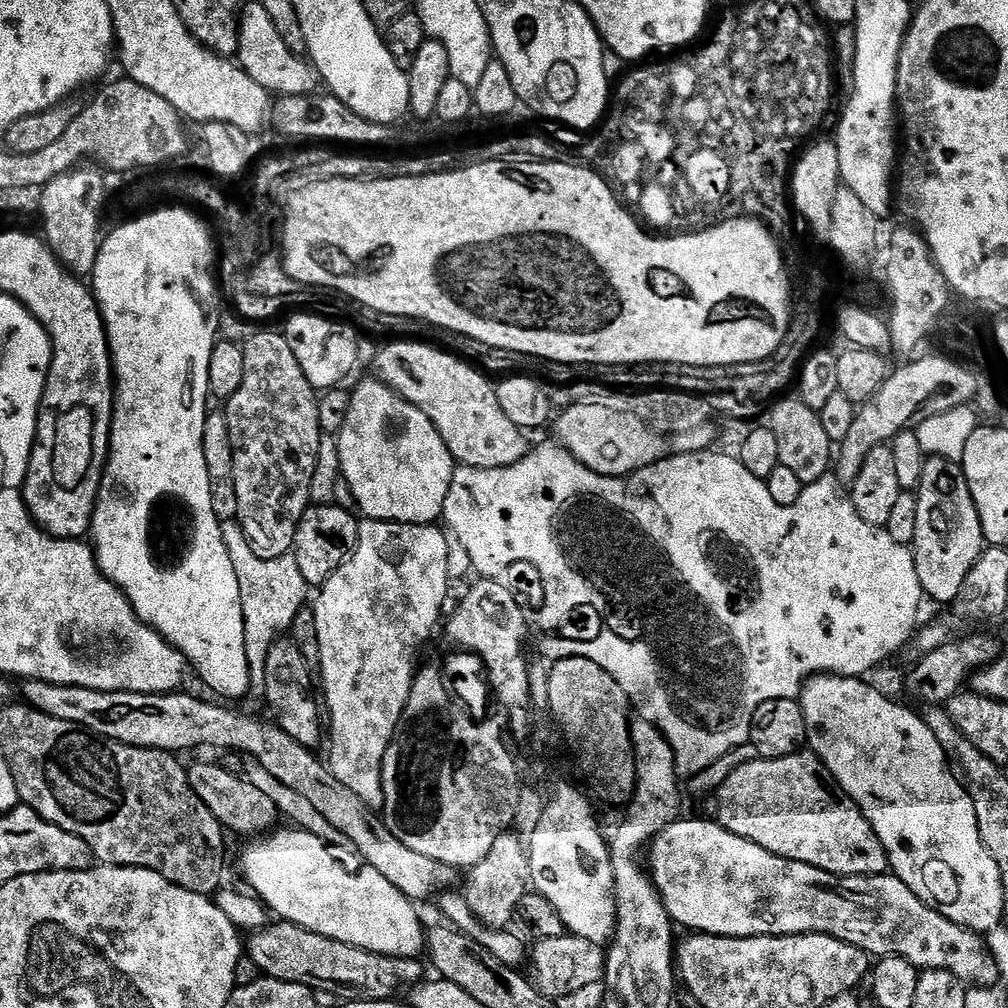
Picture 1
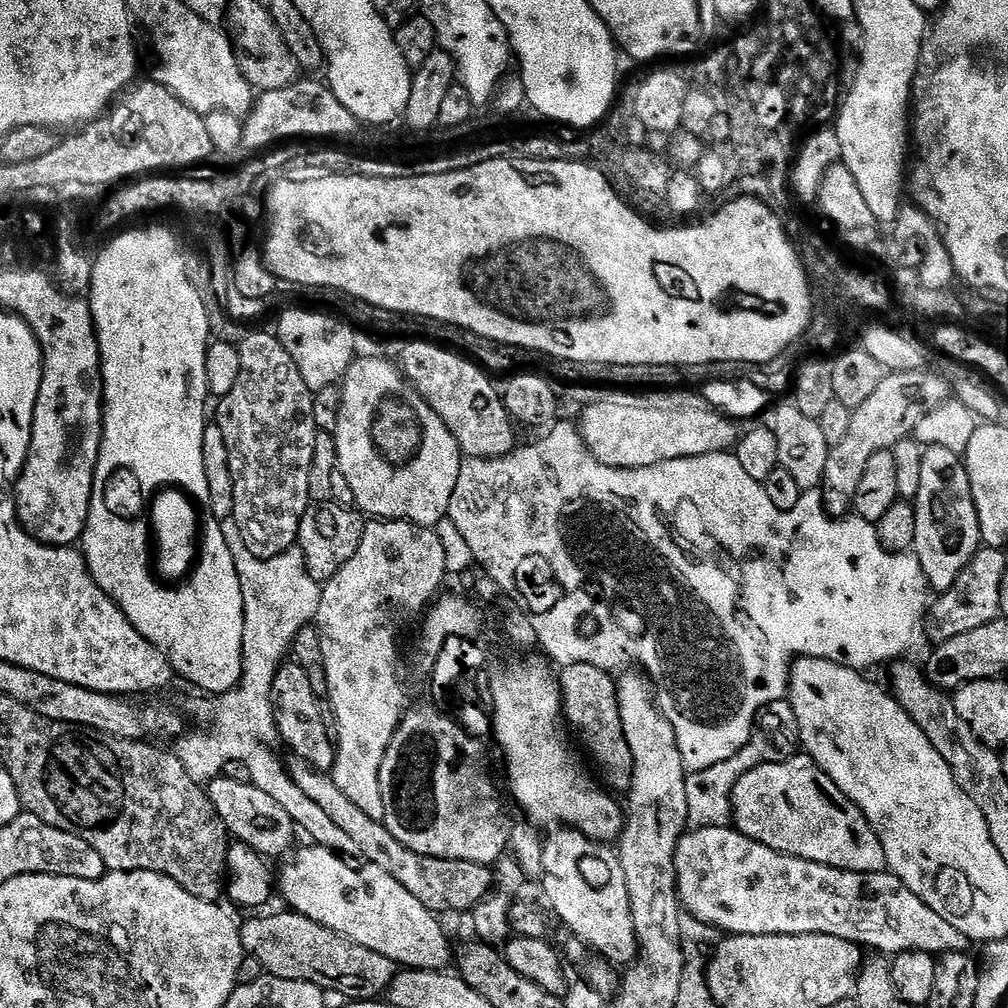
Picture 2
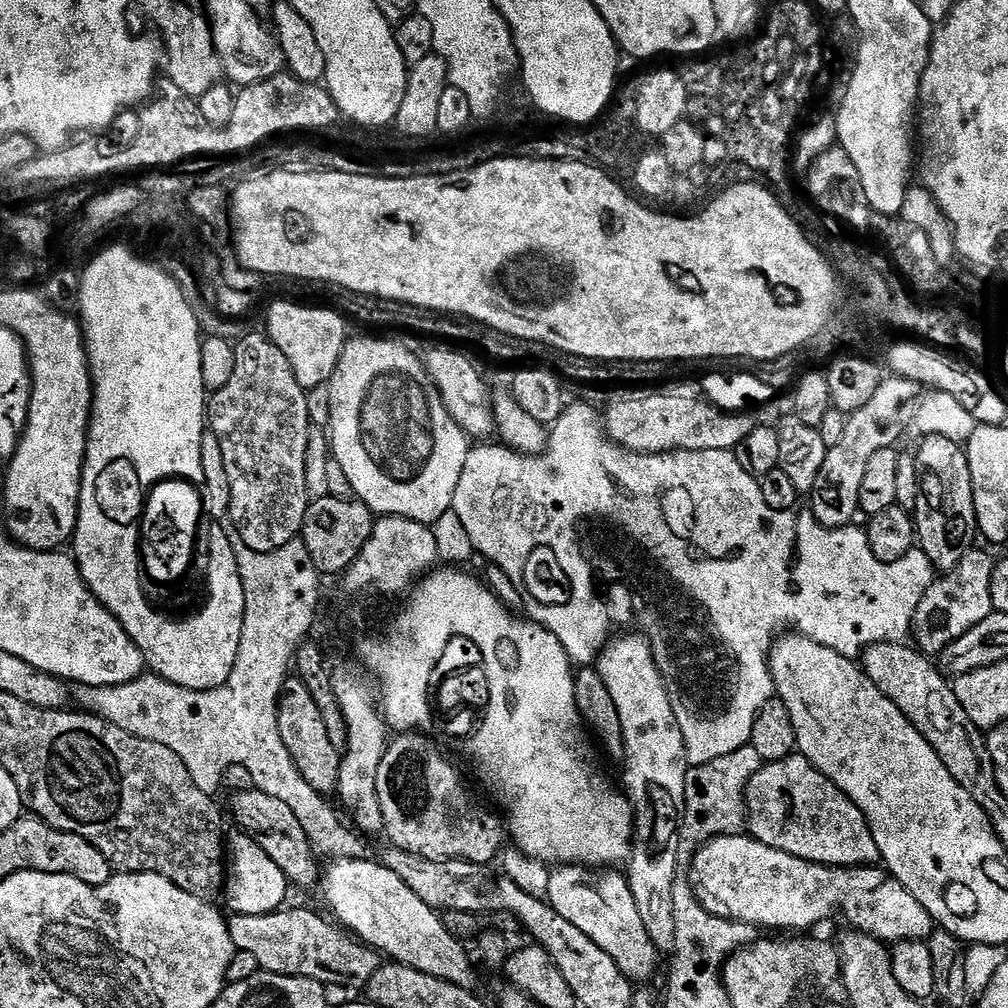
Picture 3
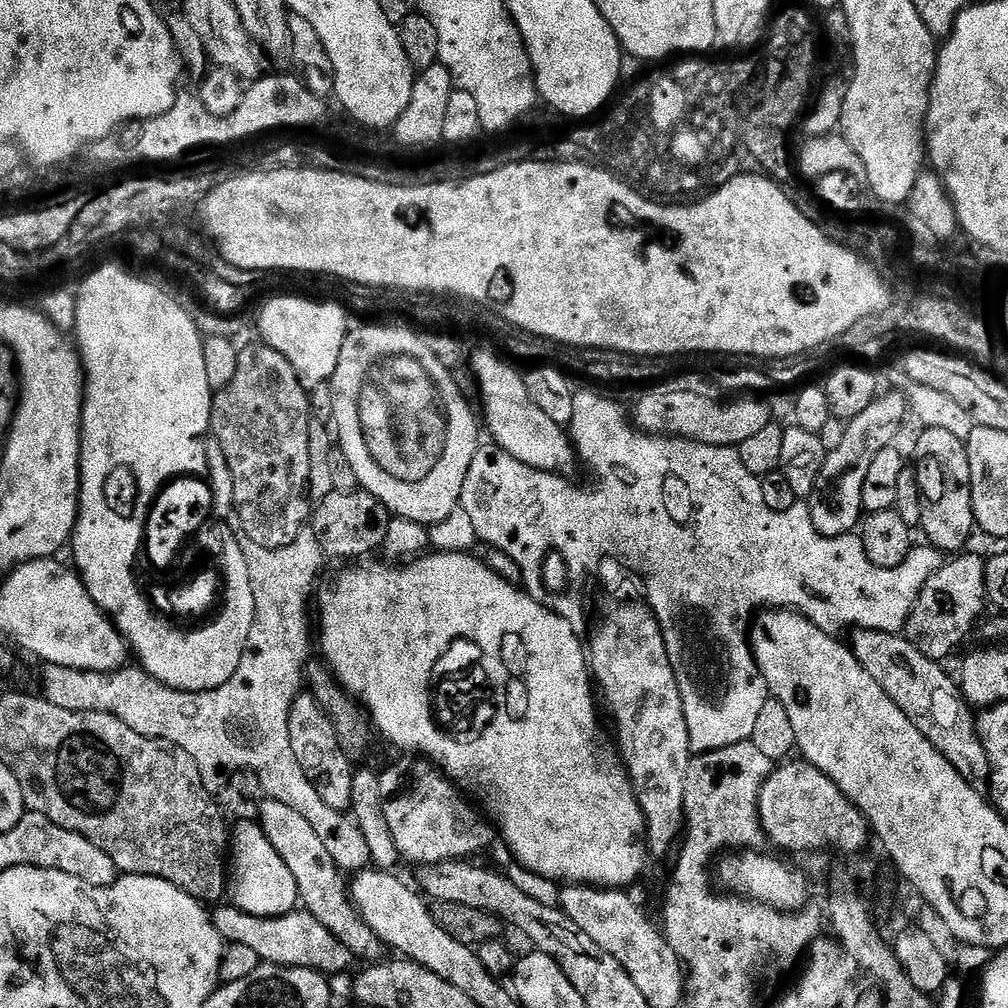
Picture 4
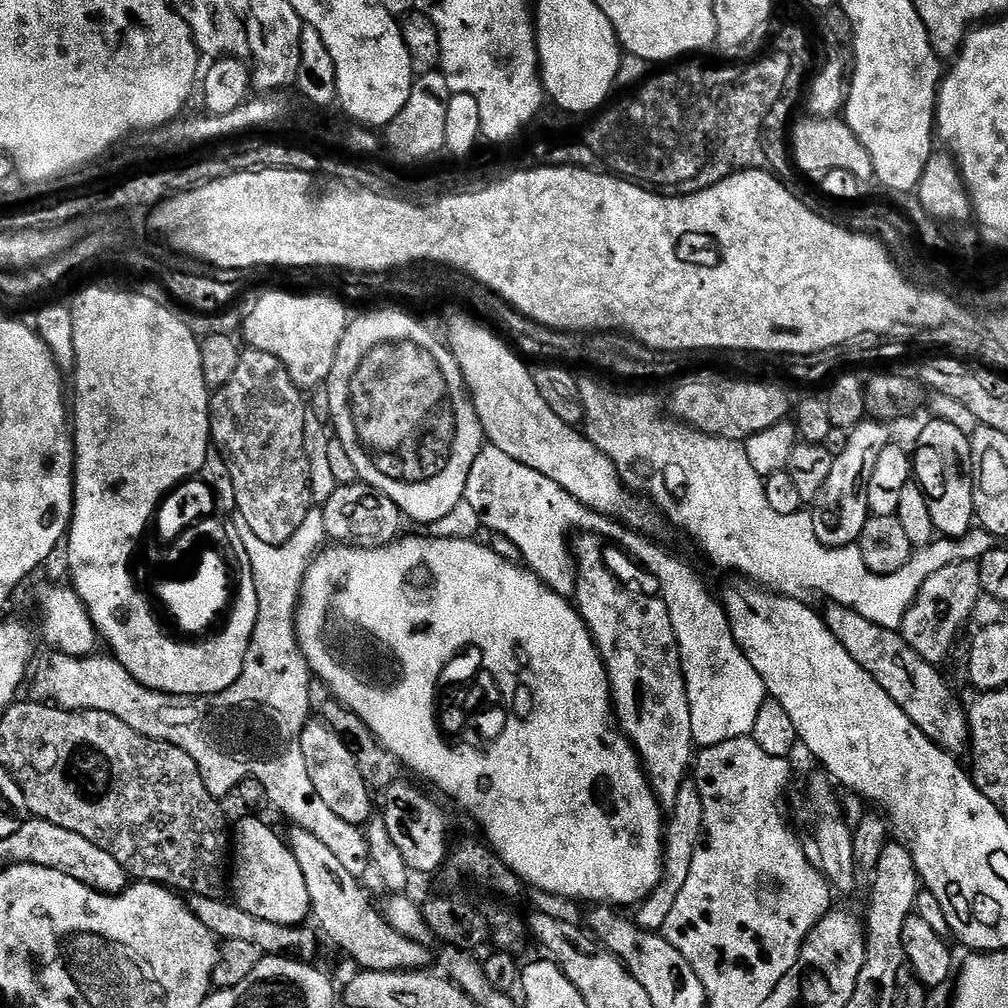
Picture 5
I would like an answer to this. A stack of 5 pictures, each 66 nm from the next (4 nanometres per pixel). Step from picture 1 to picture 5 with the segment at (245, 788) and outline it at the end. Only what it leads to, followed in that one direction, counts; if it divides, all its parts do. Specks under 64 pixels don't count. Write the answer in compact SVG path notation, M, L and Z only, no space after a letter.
M293 827L291 829L292 833L287 833L286 843L289 848L292 849L292 853L294 854L294 858L298 858L298 867L302 869L302 878L306 878L306 890L310 890L310 906L312 907L312 911L310 913L311 919L314 921L317 920L320 923L319 931L329 936L330 939L333 940L334 943L337 944L338 947L341 948L343 955L350 959L353 959L354 962L360 964L361 969L370 971L370 972L406 972L409 970L424 970L429 967L428 964L432 960L432 956L430 953L424 949L425 945L418 940L411 940L410 938L406 938L402 934L398 934L398 930L394 930L394 926L390 926L387 922L387 919L381 911L379 907L375 908L372 905L372 900L368 897L368 892L366 889L360 885L361 881L354 874L350 874L350 870L346 870L346 866L342 866L342 861L336 857L335 854L327 847L324 843L322 843L322 838L314 838L314 834L310 832L310 830L306 830L305 828Z

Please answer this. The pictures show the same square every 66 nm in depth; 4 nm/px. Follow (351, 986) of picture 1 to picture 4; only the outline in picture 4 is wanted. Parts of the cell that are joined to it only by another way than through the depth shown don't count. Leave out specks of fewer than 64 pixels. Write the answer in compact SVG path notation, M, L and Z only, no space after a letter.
M220 906L212 912L212 921L228 944L250 946L250 950L254 950L254 954L258 954L260 961L266 964L277 964L287 968L305 968L322 972L325 976L331 977L347 973L348 967L354 963L352 952L342 944L339 938L332 934L326 926L322 926L322 922L318 922L318 918L314 918L303 910L288 912L285 916L255 916L231 906Z

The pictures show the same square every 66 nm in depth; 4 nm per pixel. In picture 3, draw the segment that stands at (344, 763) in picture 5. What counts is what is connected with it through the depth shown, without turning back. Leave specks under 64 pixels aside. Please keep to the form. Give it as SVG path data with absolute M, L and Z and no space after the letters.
M298 678L289 679L285 684L285 694L281 697L279 726L282 730L282 740L286 742L286 750L290 750L290 758L298 766L302 778L314 786L322 794L335 793L340 786L341 749L336 749L332 741L332 732L324 721L324 714L317 697Z

